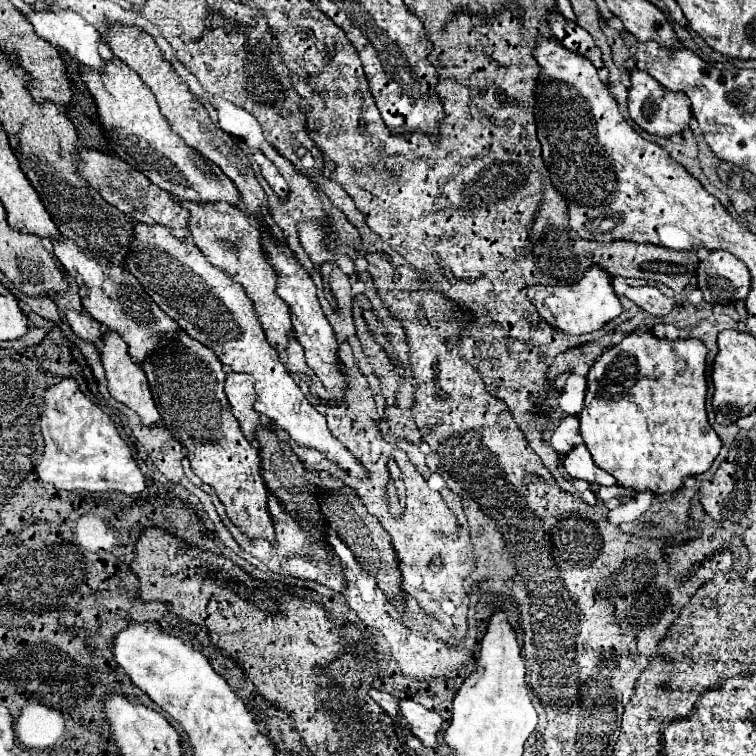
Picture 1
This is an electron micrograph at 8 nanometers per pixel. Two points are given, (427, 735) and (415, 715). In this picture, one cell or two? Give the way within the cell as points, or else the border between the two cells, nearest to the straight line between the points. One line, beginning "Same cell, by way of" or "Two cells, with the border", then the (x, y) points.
Same cell, by way of (424, 729)

